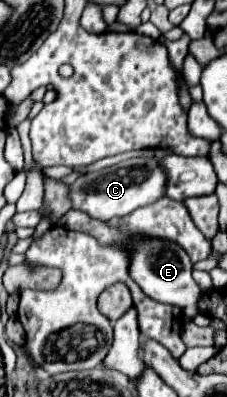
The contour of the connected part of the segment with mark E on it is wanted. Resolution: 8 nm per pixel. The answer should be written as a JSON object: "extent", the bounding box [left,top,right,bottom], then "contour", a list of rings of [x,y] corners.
{"extent":[129,239,203,319],"contour":[[[135,239],[131,243],[131,249],[135,249],[135,251],[131,255],[129,273],[135,279],[135,283],[145,291],[145,295],[149,295],[151,299],[155,299],[159,303],[179,307],[187,319],[193,319],[195,315],[201,313],[199,299],[201,299],[203,291],[193,281],[193,277],[191,277],[191,261],[187,257],[187,253],[177,243],[157,241],[157,239],[153,239],[153,241]]]}

